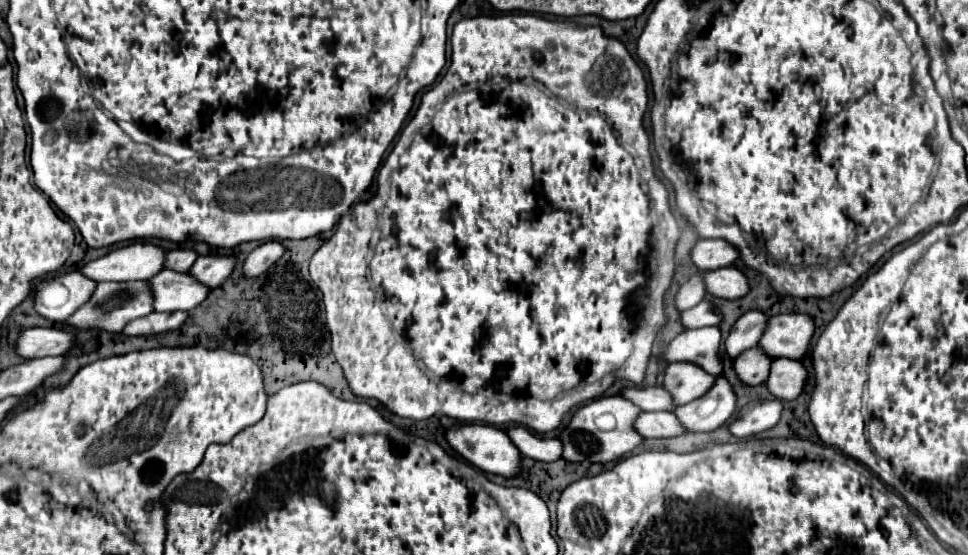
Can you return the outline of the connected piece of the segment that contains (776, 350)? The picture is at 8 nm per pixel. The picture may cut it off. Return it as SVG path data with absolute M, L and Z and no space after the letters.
M779 314L769 318L769 326L759 346L777 358L801 360L811 348L815 320L809 314Z

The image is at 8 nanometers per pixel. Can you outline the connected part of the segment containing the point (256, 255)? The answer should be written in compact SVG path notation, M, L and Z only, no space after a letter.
M269 240L263 242L261 246L257 246L243 262L243 272L245 276L259 276L263 272L269 270L269 266L273 266L283 254L285 254L285 246L279 240Z

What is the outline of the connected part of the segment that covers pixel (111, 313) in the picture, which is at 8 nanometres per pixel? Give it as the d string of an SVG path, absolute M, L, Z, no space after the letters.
M145 280L121 282L121 284L101 282L97 286L95 294L91 296L91 300L83 308L79 308L67 320L67 324L75 326L75 328L99 328L99 330L107 330L107 332L121 332L125 328L125 324L129 324L135 318L149 316L151 310L153 310L153 296L149 296L149 288L145 288Z

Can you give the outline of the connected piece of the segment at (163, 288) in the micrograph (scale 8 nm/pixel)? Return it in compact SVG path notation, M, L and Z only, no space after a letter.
M169 268L153 276L149 282L155 294L155 312L189 312L207 300L211 292L205 284L197 284L189 272L171 272Z

